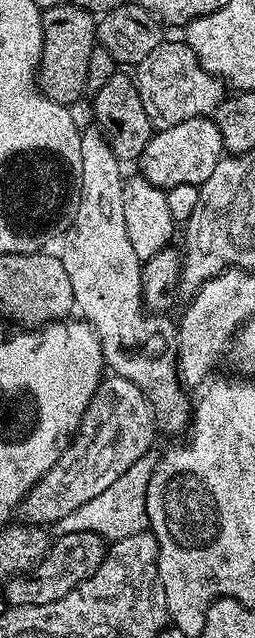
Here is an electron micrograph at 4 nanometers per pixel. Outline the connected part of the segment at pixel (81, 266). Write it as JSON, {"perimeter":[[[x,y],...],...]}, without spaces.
{"perimeter":[[[92,128],[82,131],[81,140],[81,176],[77,187],[75,215],[67,233],[62,235],[63,251],[61,257],[65,264],[65,273],[69,276],[69,285],[73,287],[75,310],[78,311],[94,330],[97,340],[103,349],[103,361],[106,369],[112,374],[121,376],[137,388],[149,400],[155,425],[167,434],[182,435],[188,429],[193,413],[192,399],[187,399],[179,372],[179,331],[176,323],[168,315],[150,313],[143,305],[141,292],[141,272],[143,262],[133,252],[129,244],[129,232],[125,232],[125,200],[123,184],[125,173],[121,160],[111,151],[102,130]]]}

